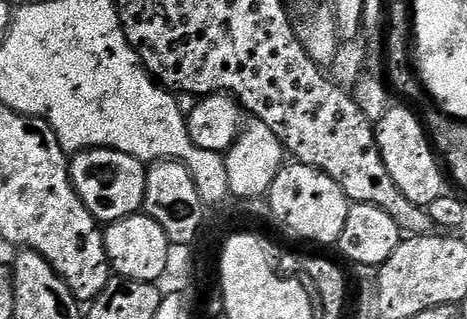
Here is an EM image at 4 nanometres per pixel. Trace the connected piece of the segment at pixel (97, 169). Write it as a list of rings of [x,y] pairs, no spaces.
[[[85,148],[74,153],[69,167],[72,190],[99,222],[134,216],[143,208],[147,173],[144,161],[112,148]]]

